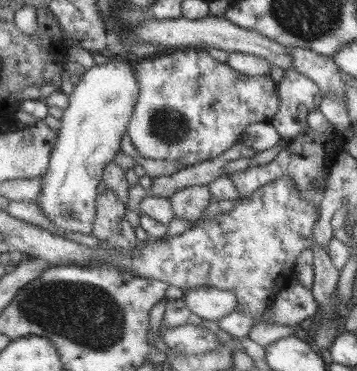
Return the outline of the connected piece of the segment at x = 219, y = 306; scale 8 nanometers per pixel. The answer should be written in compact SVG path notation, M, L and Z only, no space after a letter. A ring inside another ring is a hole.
M211 286L187 290L182 298L191 312L205 320L218 321L237 309L235 294Z

